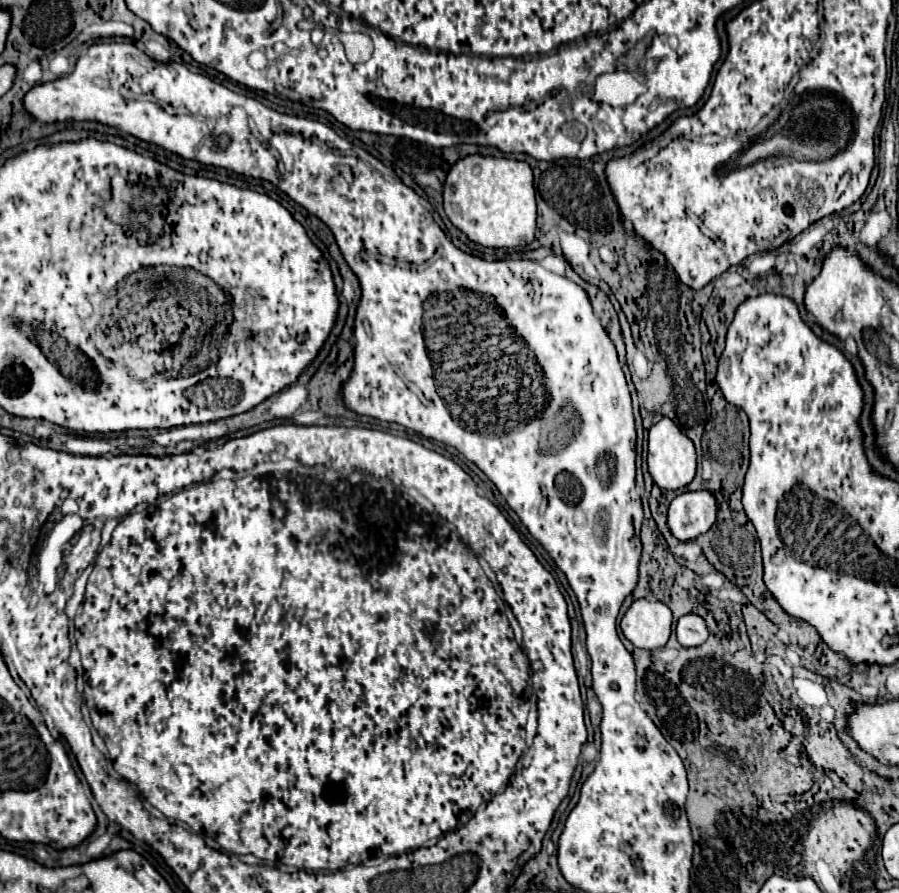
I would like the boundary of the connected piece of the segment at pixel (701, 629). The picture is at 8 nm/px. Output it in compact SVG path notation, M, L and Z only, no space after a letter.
M685 614L685 616L681 616L679 622L677 622L675 632L677 632L677 640L683 646L699 646L709 636L707 622L699 614Z

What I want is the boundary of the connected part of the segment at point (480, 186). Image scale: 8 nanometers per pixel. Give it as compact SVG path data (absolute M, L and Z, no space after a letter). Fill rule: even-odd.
M469 154L457 160L443 184L445 214L469 240L489 248L525 246L535 236L535 184L527 162Z

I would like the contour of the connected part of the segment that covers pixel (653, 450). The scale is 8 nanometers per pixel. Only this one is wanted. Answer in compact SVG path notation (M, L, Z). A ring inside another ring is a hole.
M663 416L649 430L647 464L649 464L649 472L651 472L651 476L653 476L653 480L655 480L657 486L661 486L665 490L685 488L693 480L693 476L695 476L695 466L697 466L695 446L691 442L691 438L687 434L683 434L681 428L673 420L669 420L669 418Z

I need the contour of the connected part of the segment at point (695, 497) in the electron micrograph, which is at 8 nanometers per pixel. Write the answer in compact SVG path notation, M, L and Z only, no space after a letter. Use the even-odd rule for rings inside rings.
M709 490L683 492L669 506L667 524L677 540L693 540L705 534L717 518L717 500Z

